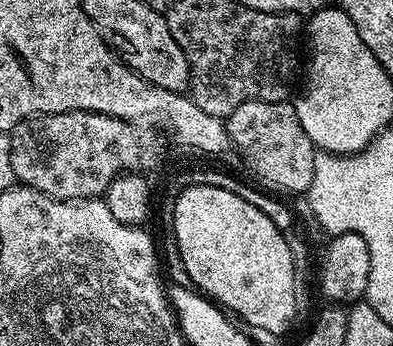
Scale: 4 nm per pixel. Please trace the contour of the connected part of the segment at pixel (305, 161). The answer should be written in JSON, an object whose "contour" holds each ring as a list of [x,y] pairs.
{"contour":[[[293,101],[245,102],[225,119],[225,123],[231,147],[235,151],[238,149],[239,156],[246,161],[247,168],[259,178],[257,181],[263,187],[282,196],[305,195],[309,191],[316,172],[316,147],[301,126]]]}

